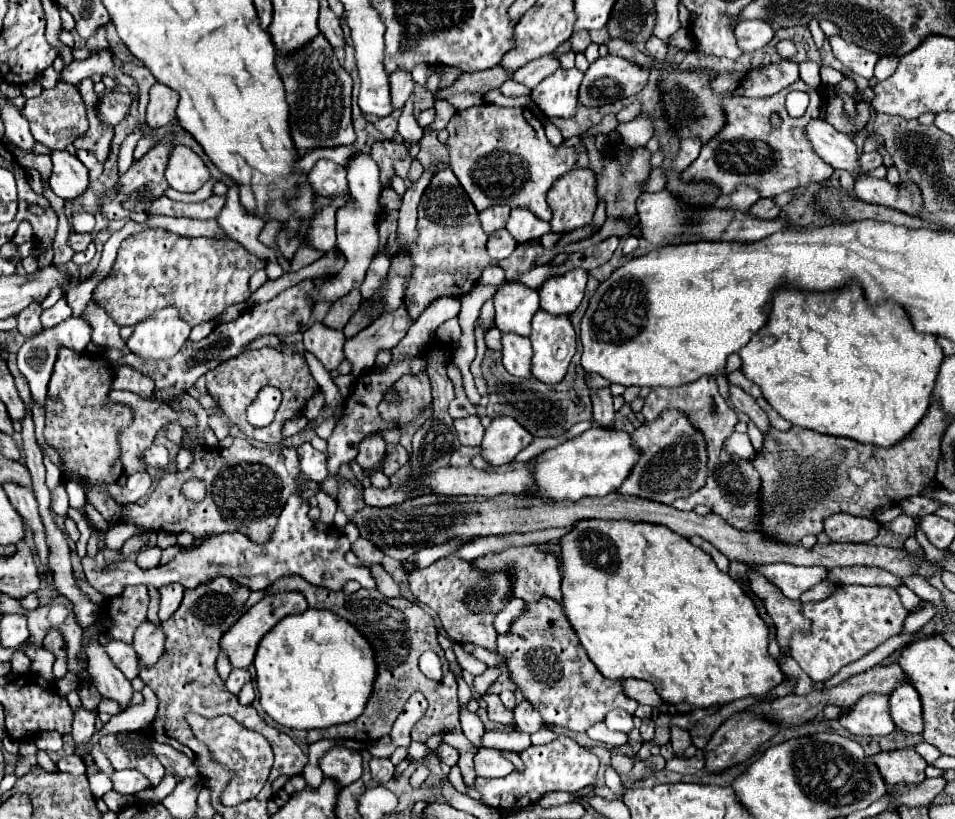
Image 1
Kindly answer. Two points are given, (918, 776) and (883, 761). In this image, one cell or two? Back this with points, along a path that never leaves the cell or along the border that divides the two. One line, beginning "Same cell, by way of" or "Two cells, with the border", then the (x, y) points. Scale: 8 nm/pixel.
Same cell, by way of (902, 766)

